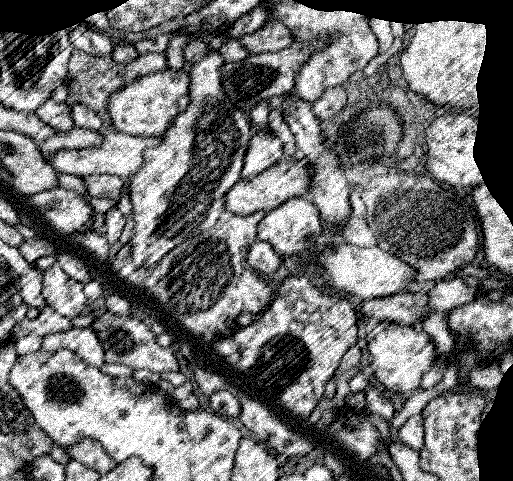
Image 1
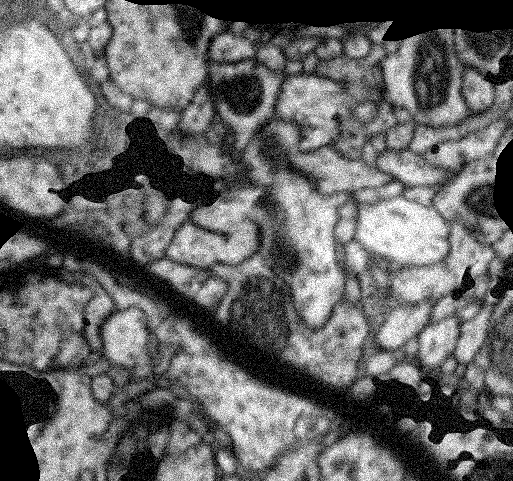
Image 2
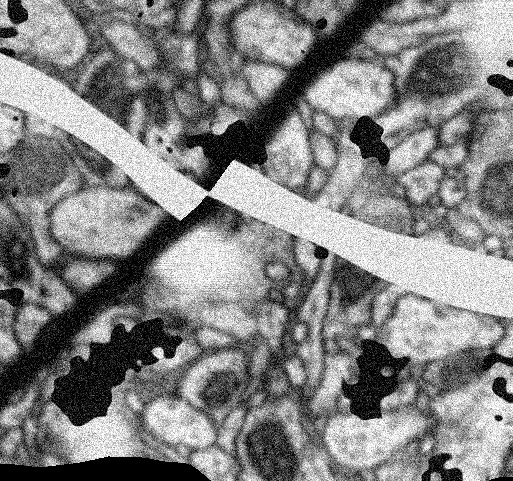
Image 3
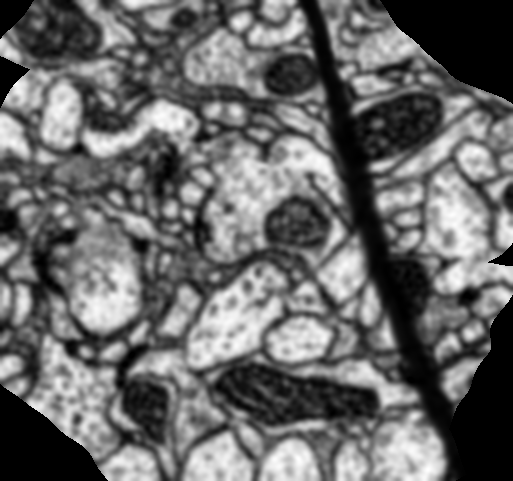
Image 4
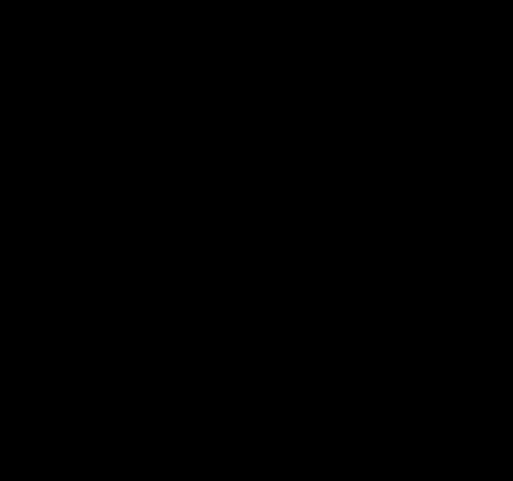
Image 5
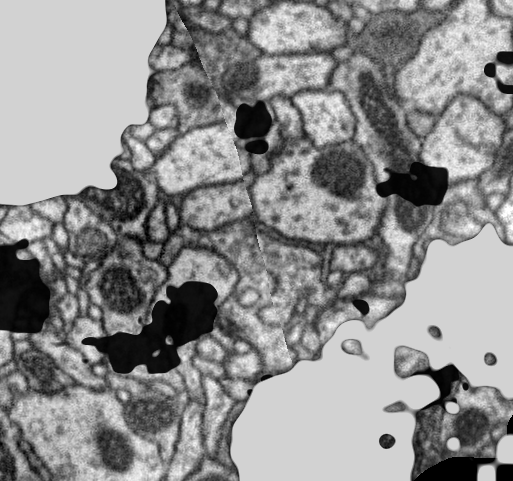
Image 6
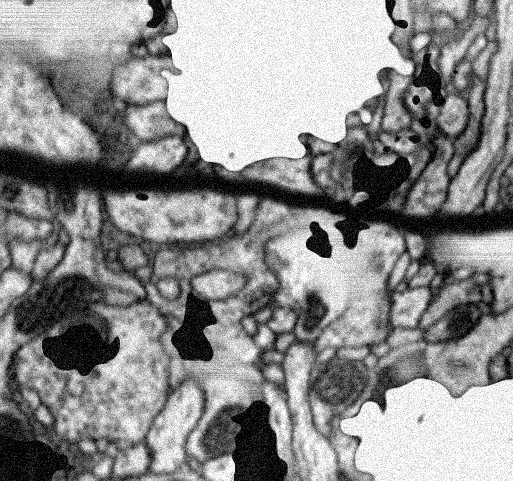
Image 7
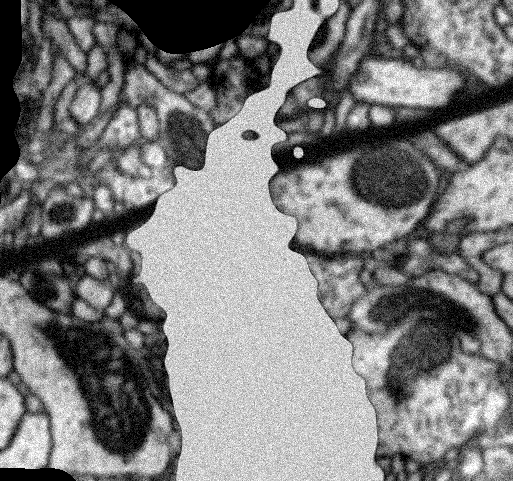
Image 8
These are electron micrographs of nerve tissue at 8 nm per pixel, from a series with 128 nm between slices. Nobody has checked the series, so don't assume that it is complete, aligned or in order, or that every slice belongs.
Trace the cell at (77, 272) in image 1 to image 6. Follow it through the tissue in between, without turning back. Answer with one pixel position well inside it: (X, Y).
(23, 225)

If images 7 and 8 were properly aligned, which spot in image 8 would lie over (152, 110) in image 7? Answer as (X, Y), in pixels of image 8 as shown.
(398, 112)

